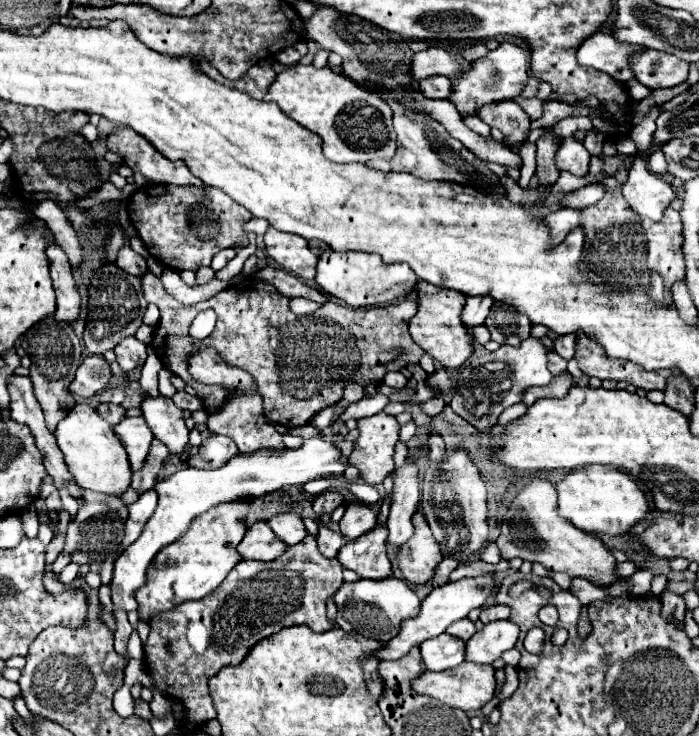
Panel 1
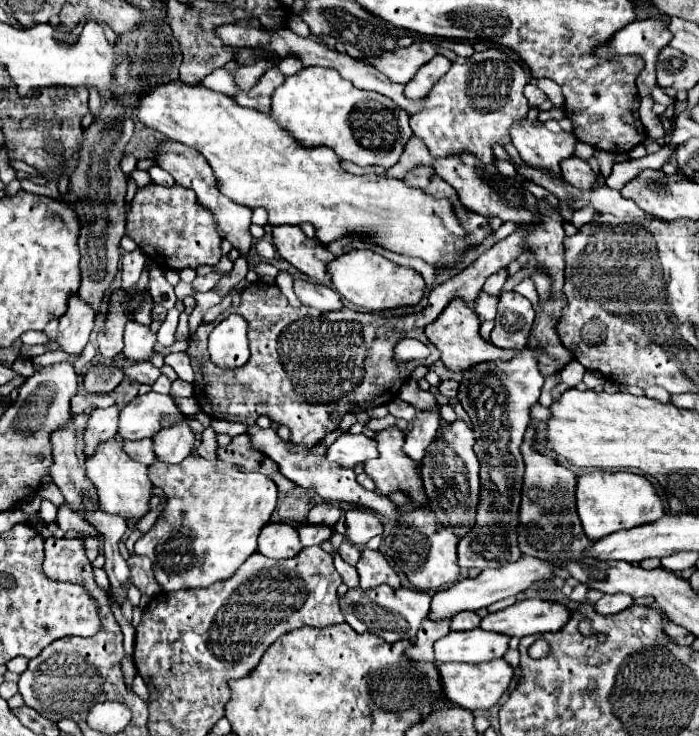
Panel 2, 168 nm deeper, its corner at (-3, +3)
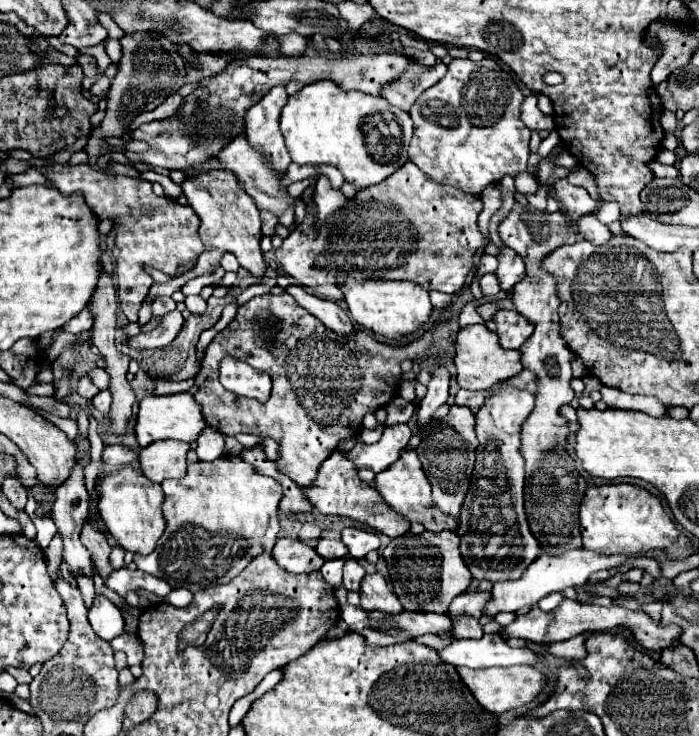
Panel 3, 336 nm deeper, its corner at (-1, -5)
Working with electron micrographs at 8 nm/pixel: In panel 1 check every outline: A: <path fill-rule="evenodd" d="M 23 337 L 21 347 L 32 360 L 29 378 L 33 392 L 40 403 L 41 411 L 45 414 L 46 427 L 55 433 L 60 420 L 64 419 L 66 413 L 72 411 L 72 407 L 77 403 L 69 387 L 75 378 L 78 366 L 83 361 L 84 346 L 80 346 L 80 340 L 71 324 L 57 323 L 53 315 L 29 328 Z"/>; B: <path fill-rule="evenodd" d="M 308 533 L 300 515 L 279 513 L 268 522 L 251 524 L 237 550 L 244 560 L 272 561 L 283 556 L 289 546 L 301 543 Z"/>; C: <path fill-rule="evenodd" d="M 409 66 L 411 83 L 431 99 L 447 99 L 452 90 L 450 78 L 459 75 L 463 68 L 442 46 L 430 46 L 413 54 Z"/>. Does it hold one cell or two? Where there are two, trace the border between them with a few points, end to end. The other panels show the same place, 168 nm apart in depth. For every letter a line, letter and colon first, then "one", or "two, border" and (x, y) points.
A: one
B: two, border (267, 522), (269, 527), (289, 545)
C: two, border (449, 78), (446, 75), (436, 73), (427, 75), (417, 85)

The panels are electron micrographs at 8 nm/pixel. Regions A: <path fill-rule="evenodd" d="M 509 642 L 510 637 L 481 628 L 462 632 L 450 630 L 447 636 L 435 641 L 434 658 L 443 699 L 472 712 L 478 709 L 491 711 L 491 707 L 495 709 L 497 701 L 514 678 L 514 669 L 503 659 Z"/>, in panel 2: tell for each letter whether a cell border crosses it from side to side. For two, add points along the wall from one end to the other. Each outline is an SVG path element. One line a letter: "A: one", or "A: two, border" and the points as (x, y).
A: two, border (502, 658), (493, 658), (481, 662), (450, 661), (436, 664)

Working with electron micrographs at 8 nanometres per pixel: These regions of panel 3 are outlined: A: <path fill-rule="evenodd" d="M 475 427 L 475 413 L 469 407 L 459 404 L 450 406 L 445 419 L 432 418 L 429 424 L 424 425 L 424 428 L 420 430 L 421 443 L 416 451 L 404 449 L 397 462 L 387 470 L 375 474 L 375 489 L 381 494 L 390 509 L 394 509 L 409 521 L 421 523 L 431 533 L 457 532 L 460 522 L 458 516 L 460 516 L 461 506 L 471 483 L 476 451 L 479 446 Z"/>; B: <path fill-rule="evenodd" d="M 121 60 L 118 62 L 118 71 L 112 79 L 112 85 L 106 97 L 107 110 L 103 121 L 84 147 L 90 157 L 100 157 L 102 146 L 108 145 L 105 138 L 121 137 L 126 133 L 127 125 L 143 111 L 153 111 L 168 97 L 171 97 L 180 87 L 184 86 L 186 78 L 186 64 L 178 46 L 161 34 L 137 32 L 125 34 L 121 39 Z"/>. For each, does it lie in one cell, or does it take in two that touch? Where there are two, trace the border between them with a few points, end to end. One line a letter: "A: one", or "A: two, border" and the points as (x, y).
A: two, border (416, 451), (422, 471), (430, 483), (433, 503), (443, 512), (457, 517)
B: one

